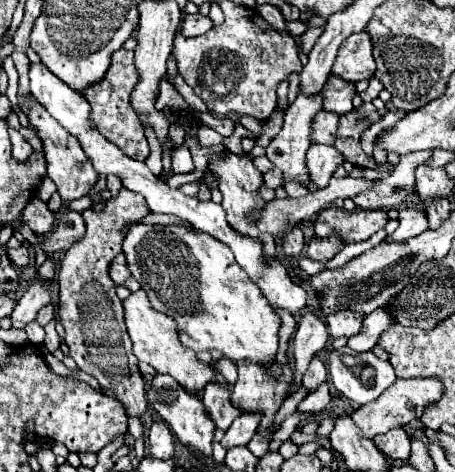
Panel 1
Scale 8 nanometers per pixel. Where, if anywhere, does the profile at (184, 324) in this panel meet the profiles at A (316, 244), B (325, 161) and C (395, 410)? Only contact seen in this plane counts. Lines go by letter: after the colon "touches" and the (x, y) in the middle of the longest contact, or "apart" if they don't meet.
A: apart
B: apart
C: apart

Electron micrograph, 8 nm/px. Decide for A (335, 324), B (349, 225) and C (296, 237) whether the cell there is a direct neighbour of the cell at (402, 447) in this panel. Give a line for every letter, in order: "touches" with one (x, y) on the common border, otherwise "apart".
A: apart
B: apart
C: apart

